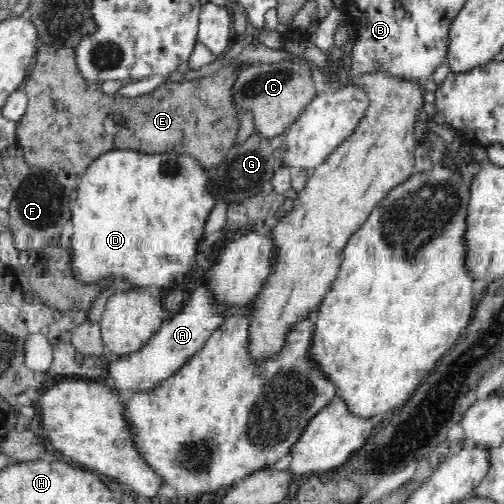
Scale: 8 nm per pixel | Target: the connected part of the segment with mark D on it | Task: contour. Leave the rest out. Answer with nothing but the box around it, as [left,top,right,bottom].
[70,147,217,286]

